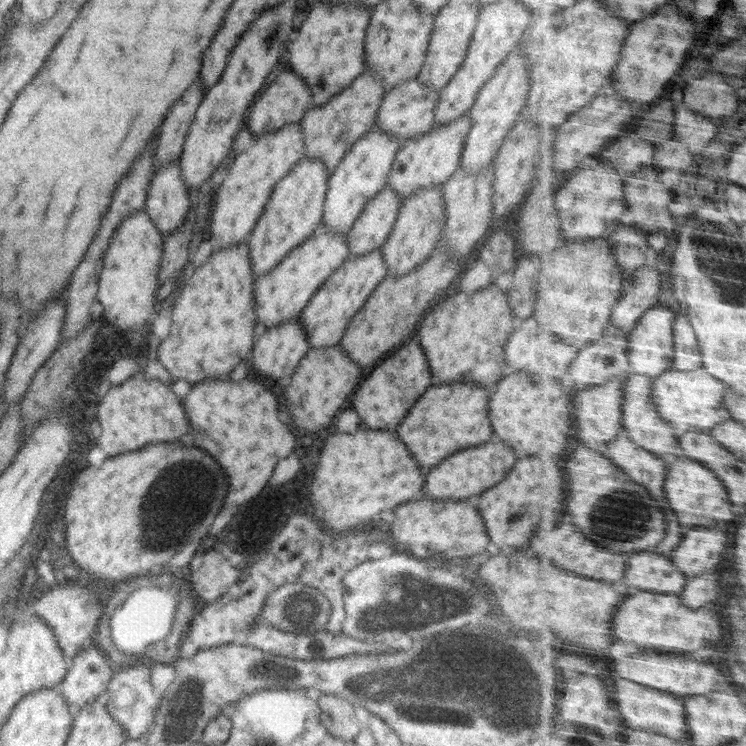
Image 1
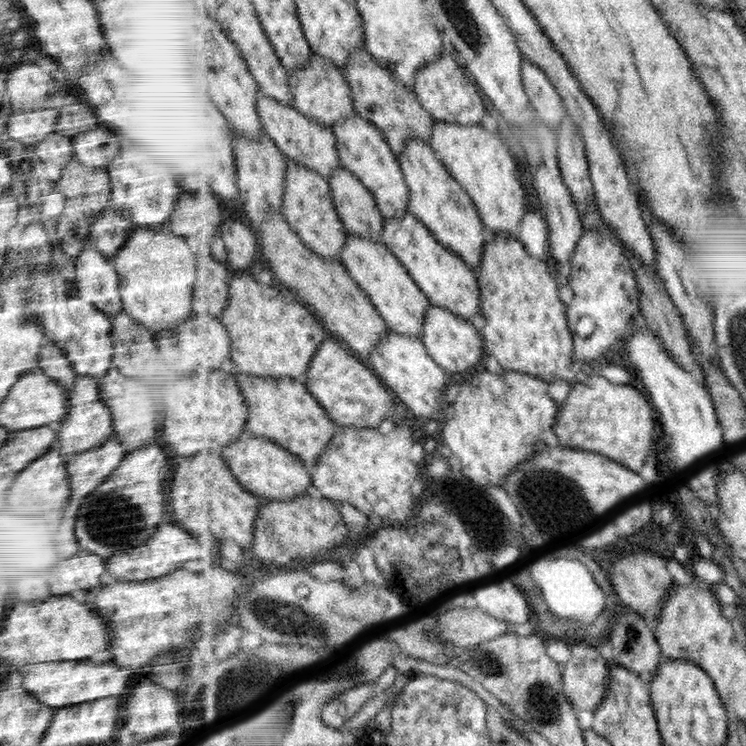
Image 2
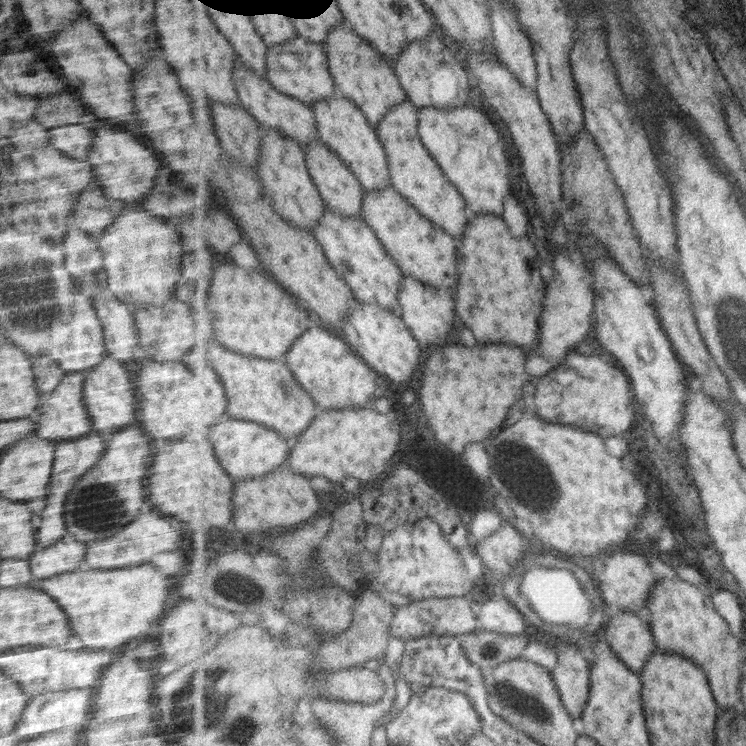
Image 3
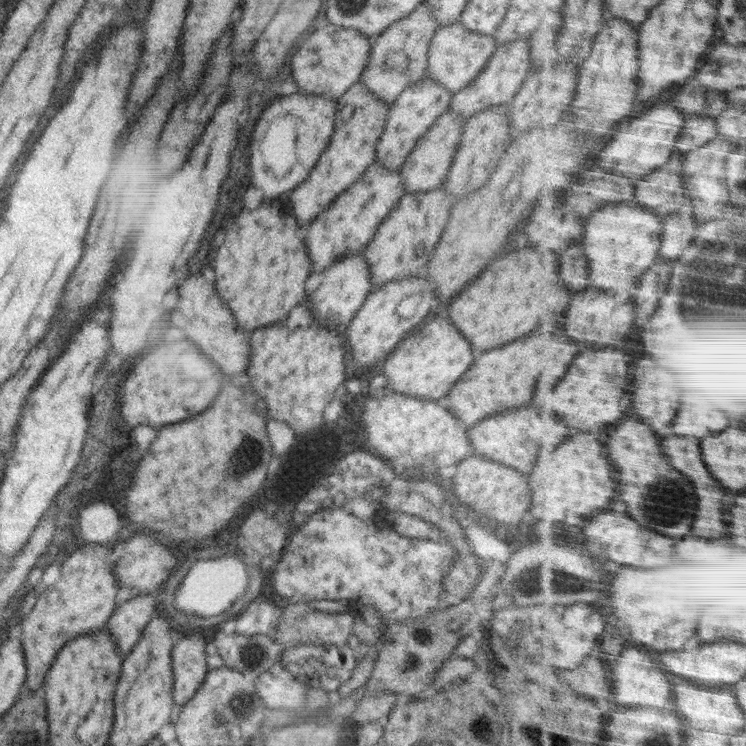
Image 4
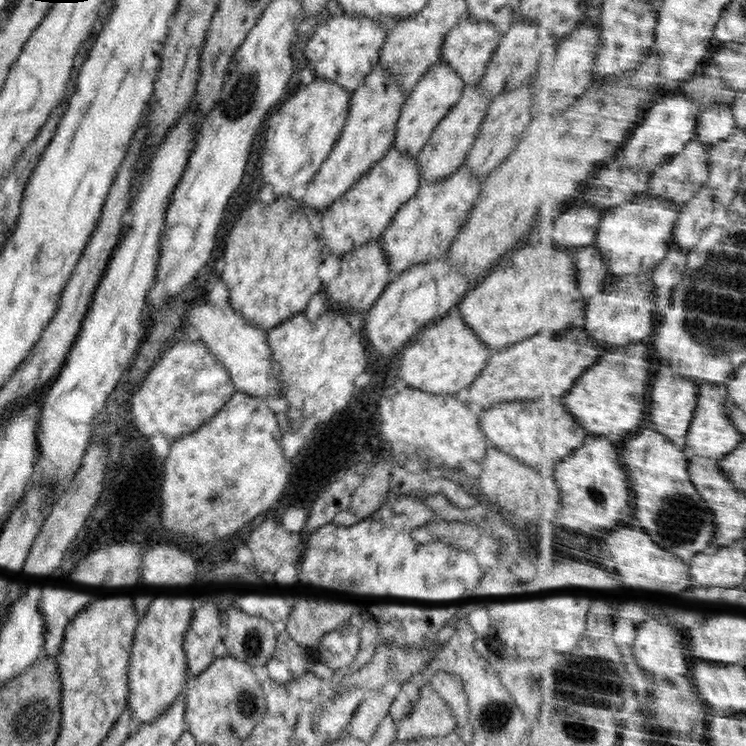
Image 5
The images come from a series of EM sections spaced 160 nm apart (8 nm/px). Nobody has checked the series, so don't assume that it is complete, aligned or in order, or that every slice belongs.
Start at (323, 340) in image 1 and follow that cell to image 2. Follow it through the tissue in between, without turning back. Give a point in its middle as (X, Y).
(399, 303)

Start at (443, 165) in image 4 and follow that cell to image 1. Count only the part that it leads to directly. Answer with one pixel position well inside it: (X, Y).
(371, 229)

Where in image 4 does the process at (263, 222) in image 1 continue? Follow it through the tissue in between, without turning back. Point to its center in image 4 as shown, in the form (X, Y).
(361, 118)

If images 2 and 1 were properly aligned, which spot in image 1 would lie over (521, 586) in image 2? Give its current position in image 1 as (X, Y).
(213, 604)

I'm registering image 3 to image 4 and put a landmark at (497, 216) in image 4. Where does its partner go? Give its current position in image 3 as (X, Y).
(248, 216)

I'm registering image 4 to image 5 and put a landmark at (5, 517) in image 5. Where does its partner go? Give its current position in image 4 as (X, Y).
(6, 499)

